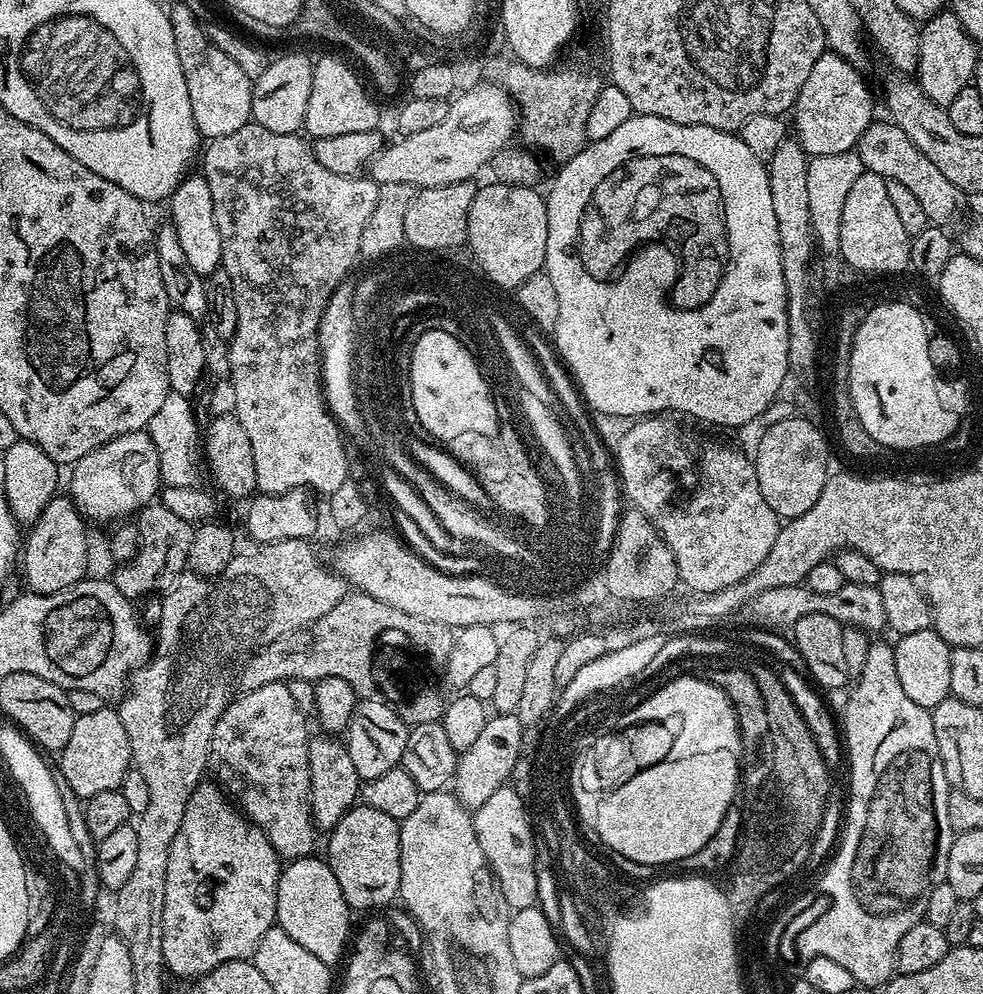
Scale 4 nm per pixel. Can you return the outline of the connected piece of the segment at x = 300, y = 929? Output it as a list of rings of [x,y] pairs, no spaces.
[[[315,855],[302,856],[283,865],[278,882],[276,924],[286,930],[298,946],[310,950],[310,954],[322,958],[322,962],[336,966],[350,944],[350,909],[342,894],[342,886],[338,886],[338,878],[334,878],[334,870],[330,870],[323,859],[316,859]]]

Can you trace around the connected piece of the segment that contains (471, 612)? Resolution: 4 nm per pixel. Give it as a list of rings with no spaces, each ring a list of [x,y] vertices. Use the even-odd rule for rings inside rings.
[[[369,531],[367,534],[353,535],[345,539],[343,542],[348,545],[348,548],[341,543],[335,549],[336,557],[330,561],[331,567],[337,575],[344,577],[355,591],[365,592],[370,598],[378,598],[378,602],[386,602],[386,606],[394,606],[394,610],[402,610],[402,614],[414,614],[414,618],[445,624],[450,630],[459,630],[475,624],[501,626],[500,624],[508,623],[508,626],[514,626],[517,625],[519,618],[528,615],[531,611],[529,602],[523,601],[522,598],[516,599],[512,595],[500,596],[496,590],[494,590],[494,600],[492,598],[464,600],[468,596],[456,596],[458,594],[457,576],[439,572],[415,552],[408,556],[412,551],[409,547],[405,552],[400,552],[405,542],[399,535],[396,535],[393,540],[388,540],[391,533],[388,531],[384,536],[373,536]],[[368,537],[376,540],[376,544],[368,545]]]

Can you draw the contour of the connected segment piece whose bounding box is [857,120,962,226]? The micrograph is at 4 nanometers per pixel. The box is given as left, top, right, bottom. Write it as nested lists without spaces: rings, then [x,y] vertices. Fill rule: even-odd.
[[[874,120],[863,132],[857,147],[865,169],[883,176],[887,181],[902,182],[902,186],[908,187],[918,197],[918,202],[922,202],[922,210],[926,210],[928,219],[933,225],[947,225],[947,220],[959,210],[962,192],[926,158],[926,155],[922,154],[921,150],[914,146],[914,142],[911,142],[910,138],[902,133],[901,128],[892,121]]]

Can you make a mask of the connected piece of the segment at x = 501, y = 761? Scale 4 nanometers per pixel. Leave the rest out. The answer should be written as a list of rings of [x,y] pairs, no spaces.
[[[496,714],[488,719],[486,726],[482,726],[482,734],[470,750],[459,753],[456,761],[454,777],[454,791],[465,808],[475,810],[487,802],[490,794],[507,784],[514,770],[513,760],[517,747],[522,742],[524,727],[515,714]]]

